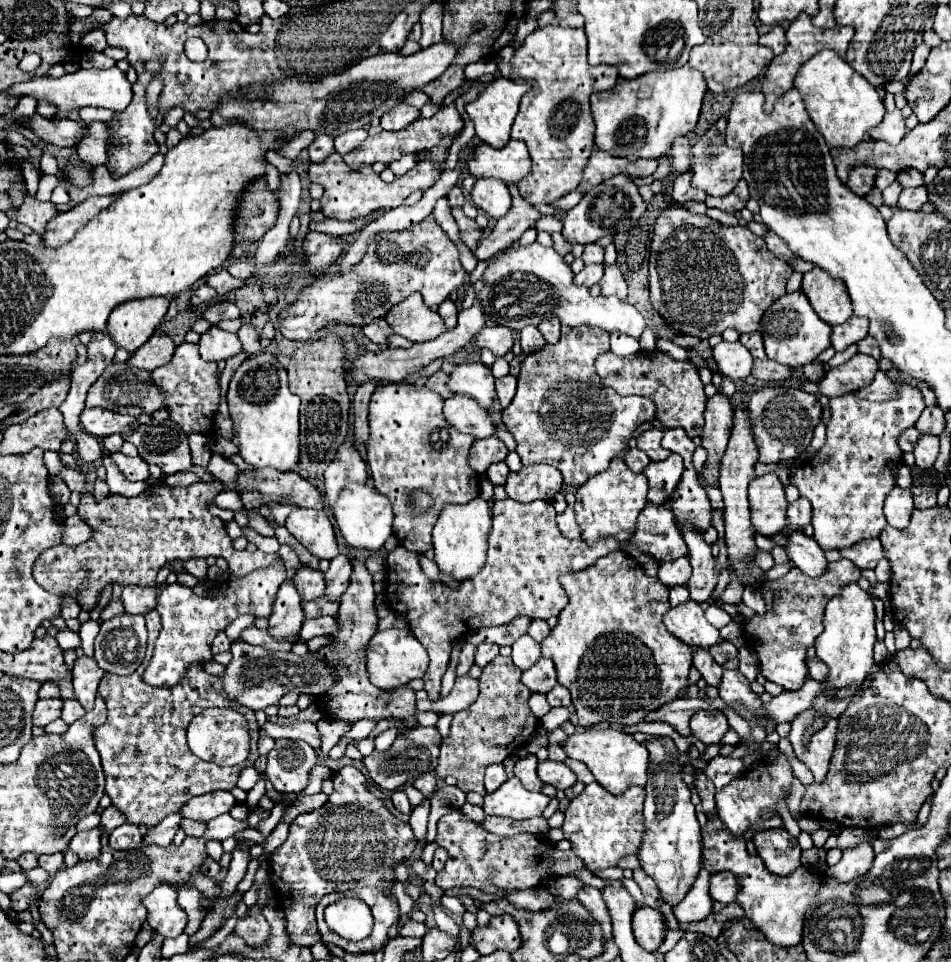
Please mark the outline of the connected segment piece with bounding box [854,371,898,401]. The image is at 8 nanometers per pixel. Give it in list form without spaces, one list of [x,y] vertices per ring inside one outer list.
[[[878,371],[876,377],[874,377],[874,381],[868,387],[860,389],[858,393],[854,393],[854,395],[862,397],[862,399],[868,399],[868,401],[888,401],[890,397],[894,399],[896,393],[898,393],[894,387],[896,385],[886,377],[886,373]]]

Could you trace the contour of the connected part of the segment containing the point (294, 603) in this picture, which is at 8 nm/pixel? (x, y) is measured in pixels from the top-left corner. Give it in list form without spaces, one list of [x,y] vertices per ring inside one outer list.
[[[284,581],[272,607],[272,617],[268,619],[268,633],[278,641],[296,643],[300,639],[300,627],[304,623],[304,613],[300,609],[300,595],[292,581]]]

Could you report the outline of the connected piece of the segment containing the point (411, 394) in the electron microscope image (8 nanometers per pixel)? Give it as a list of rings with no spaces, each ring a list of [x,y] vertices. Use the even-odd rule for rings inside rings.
[[[384,383],[378,385],[376,391],[372,393],[370,399],[370,443],[368,443],[368,463],[372,469],[372,479],[374,485],[380,493],[384,493],[394,507],[394,535],[398,541],[414,553],[424,553],[432,547],[432,527],[442,511],[444,505],[448,503],[468,503],[480,493],[480,481],[474,469],[468,465],[468,451],[470,445],[474,443],[472,435],[460,433],[456,427],[452,427],[444,415],[442,415],[442,403],[444,399],[430,391],[428,387],[416,389],[412,383]],[[414,489],[424,489],[432,495],[434,503],[428,511],[424,511],[424,517],[402,517],[402,495],[410,493]]]

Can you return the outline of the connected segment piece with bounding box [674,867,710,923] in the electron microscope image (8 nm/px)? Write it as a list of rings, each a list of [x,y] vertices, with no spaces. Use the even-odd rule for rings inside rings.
[[[702,867],[700,869],[696,883],[684,897],[680,905],[674,907],[674,915],[680,923],[690,923],[690,921],[702,921],[710,915],[710,895],[708,895],[708,879],[710,873]]]

